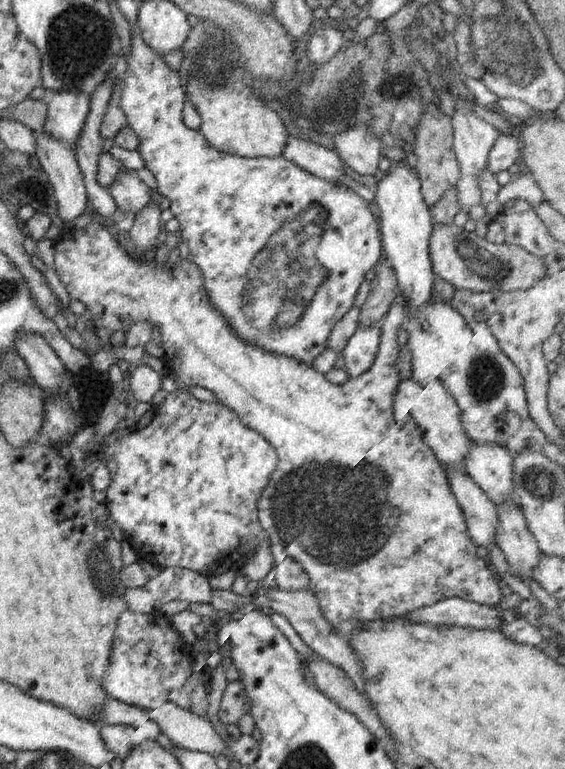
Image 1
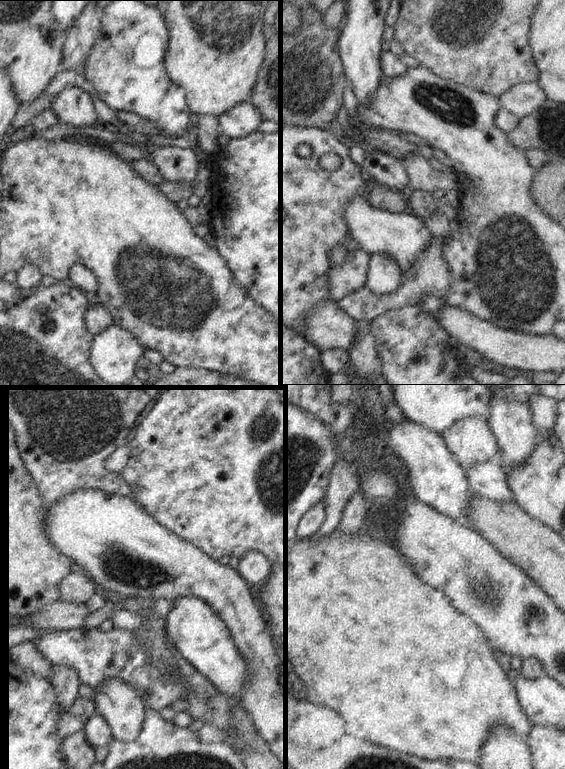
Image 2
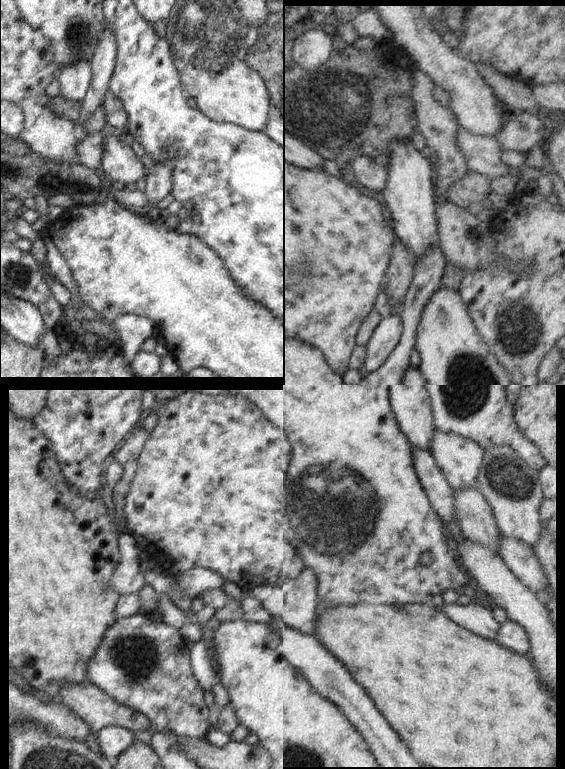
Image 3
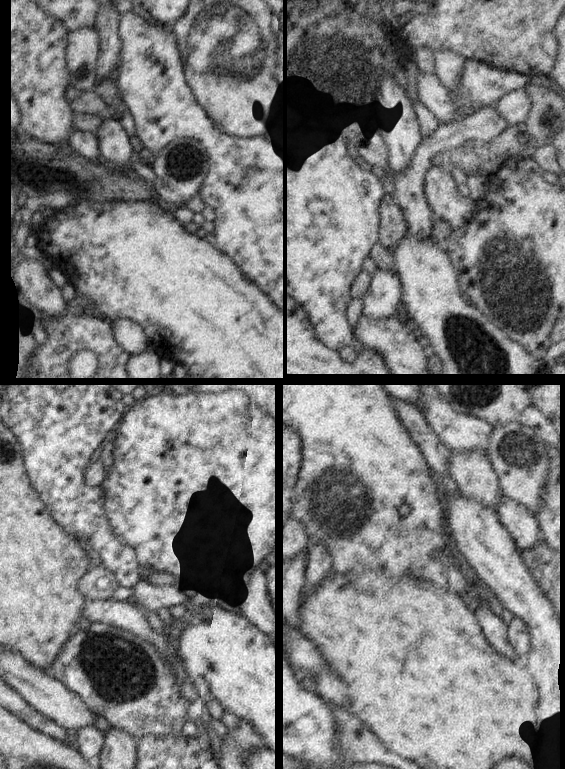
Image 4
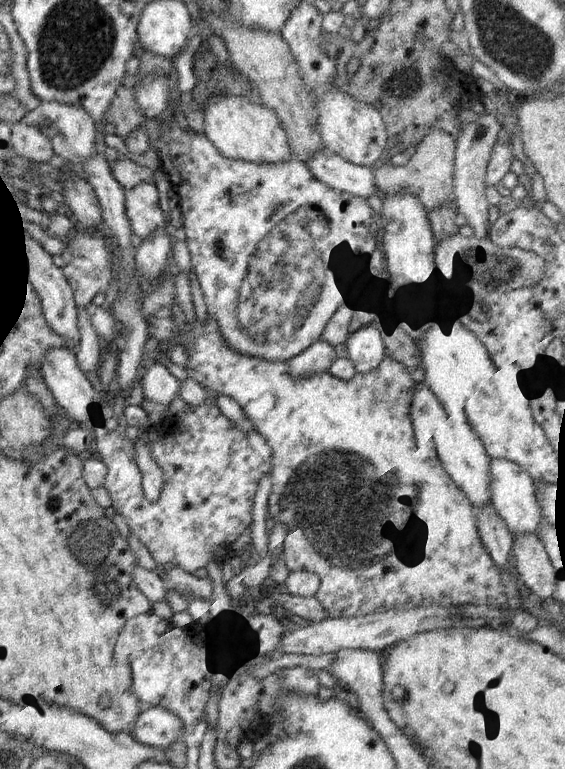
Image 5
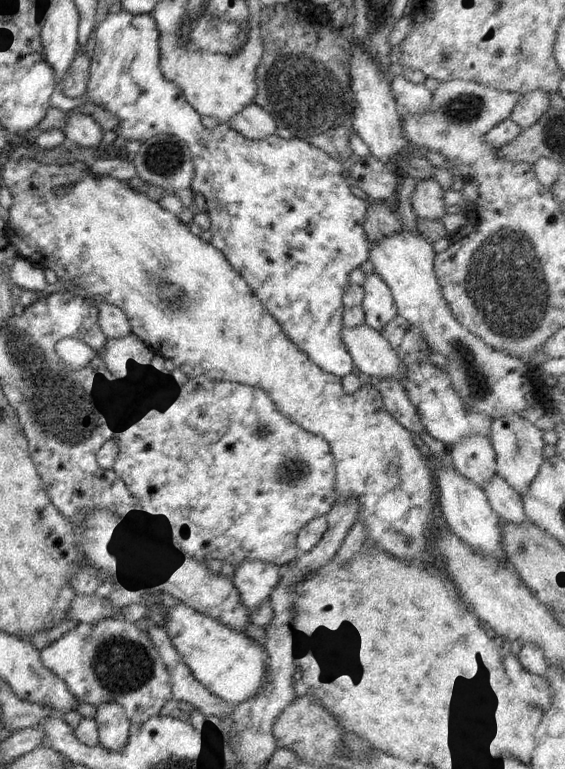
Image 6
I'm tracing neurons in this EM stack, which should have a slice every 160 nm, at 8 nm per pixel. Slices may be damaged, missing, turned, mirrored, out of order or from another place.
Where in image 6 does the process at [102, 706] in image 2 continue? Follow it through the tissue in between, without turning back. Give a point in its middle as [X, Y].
[114, 729]

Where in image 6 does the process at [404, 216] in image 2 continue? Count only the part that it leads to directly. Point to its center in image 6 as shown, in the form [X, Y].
[486, 381]

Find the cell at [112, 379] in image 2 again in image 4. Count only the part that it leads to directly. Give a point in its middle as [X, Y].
[144, 368]

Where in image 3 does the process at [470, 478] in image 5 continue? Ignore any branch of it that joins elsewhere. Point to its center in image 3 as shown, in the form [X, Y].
[412, 407]

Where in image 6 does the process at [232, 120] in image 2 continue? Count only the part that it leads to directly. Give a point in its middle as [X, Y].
[257, 124]

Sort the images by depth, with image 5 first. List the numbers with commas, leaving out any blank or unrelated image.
5, 1, 3, 4, 6, 2

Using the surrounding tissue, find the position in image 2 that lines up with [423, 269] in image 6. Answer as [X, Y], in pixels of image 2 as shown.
[428, 264]

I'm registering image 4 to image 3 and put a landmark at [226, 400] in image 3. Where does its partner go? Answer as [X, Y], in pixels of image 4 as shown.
[205, 405]

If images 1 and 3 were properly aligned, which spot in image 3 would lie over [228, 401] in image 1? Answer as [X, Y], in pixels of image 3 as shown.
[258, 403]

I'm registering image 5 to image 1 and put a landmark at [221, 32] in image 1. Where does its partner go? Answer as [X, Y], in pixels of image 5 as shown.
[217, 24]

